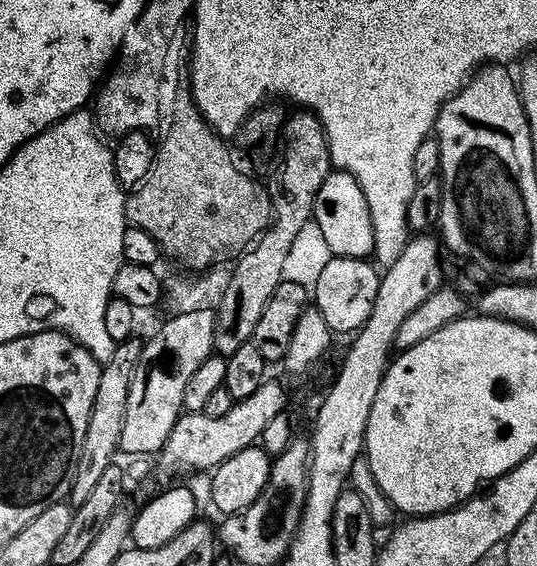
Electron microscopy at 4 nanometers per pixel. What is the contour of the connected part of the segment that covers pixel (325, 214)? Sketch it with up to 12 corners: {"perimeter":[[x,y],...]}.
{"perimeter":[[331,169],[312,221],[331,255],[369,259],[374,217],[360,184]]}

